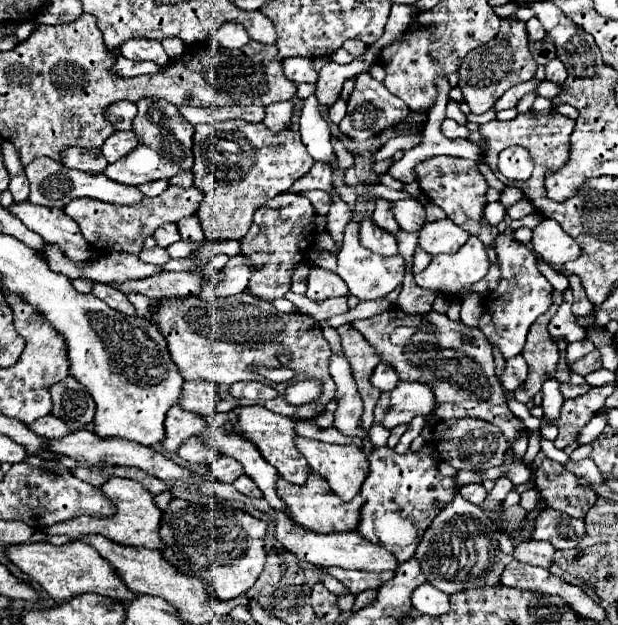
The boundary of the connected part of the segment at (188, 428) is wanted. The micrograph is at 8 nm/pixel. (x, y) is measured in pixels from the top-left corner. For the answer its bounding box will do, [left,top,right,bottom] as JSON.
[162,406,206,452]

